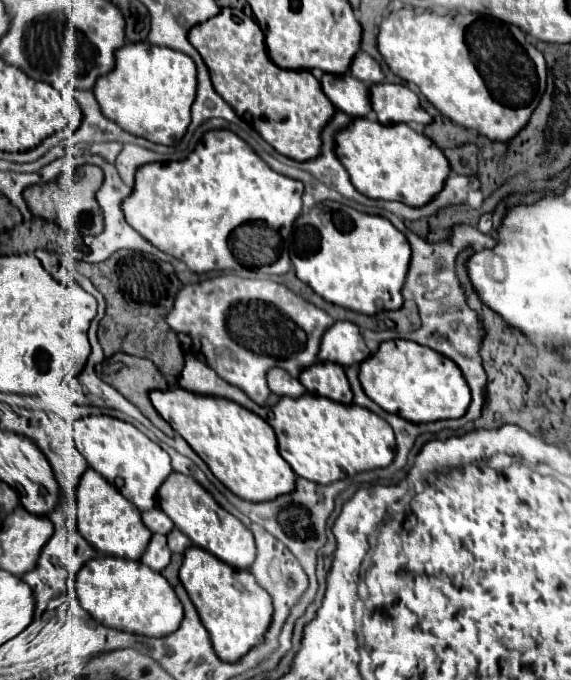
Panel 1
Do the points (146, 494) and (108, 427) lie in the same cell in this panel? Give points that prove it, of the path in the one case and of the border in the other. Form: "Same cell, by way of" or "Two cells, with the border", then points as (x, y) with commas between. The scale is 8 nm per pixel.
Same cell, by way of (149, 485), (113, 445)

